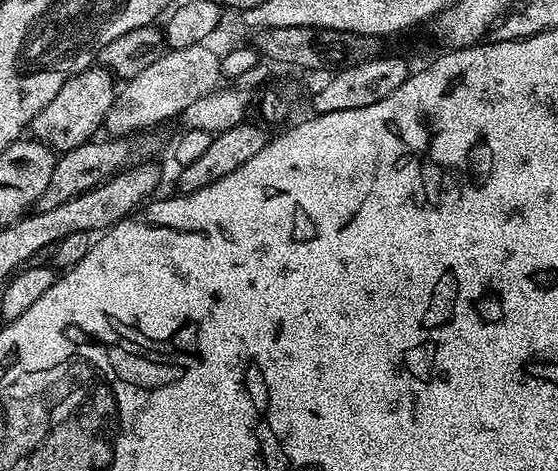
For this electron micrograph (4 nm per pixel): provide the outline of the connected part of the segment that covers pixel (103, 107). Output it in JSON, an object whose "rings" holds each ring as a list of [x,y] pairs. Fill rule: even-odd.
{"rings":[[[101,66],[88,67],[80,74],[68,78],[64,86],[60,86],[56,98],[52,98],[52,102],[48,102],[48,106],[44,106],[40,114],[36,114],[29,131],[33,139],[39,140],[41,144],[47,144],[58,154],[72,150],[81,144],[91,143],[95,139],[94,131],[103,127],[115,95],[115,77]]]}

